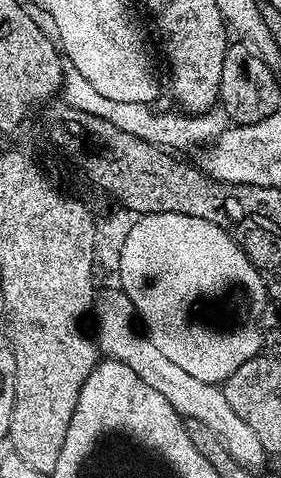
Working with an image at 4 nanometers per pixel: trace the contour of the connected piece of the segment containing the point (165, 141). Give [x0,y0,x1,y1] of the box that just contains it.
[62,65,226,153]

